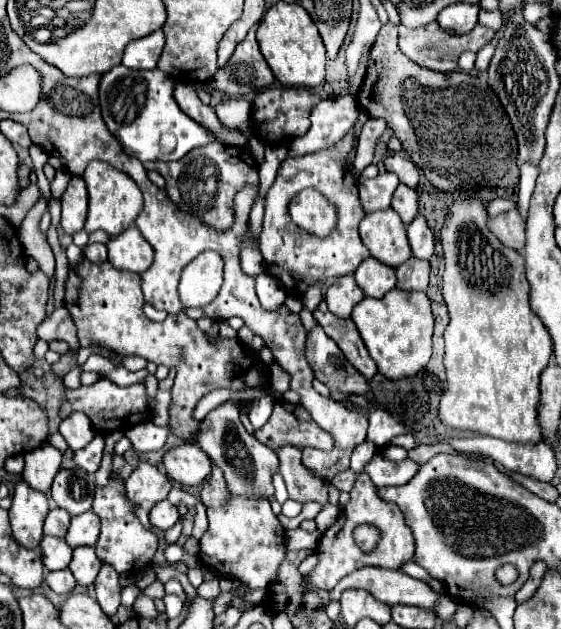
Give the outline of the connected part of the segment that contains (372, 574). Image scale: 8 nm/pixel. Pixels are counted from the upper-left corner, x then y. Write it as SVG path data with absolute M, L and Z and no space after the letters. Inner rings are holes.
M380 567L358 569L358 571L354 571L354 573L350 573L350 575L346 575L344 579L338 581L338 585L330 591L330 601L338 601L342 591L346 591L346 589L366 589L368 593L372 593L378 601L382 601L386 605L402 603L402 605L414 605L414 607L422 607L422 609L428 609L428 611L436 613L438 595L432 591L432 587L424 581L412 579L410 575L406 575L402 571L390 571L390 569L380 569Z

